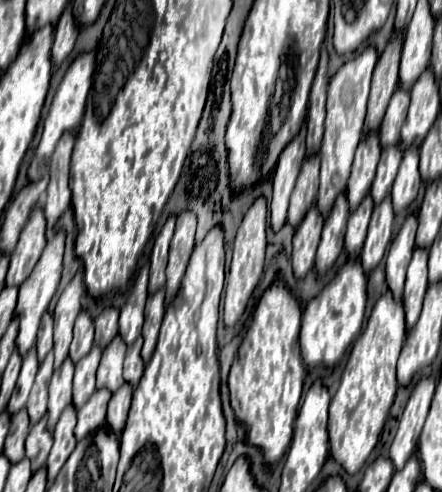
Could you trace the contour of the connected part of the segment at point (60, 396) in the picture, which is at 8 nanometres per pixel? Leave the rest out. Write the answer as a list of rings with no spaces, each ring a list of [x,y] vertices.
[[[67,357],[61,369],[55,369],[49,383],[49,429],[55,427],[61,411],[71,403],[71,379],[73,379],[73,363]]]

